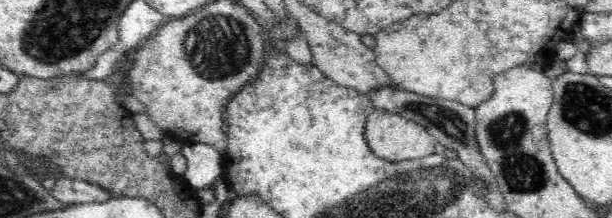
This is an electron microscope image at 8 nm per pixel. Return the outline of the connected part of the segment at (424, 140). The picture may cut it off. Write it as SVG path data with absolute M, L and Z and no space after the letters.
M377 109L368 117L365 138L371 151L381 159L401 161L403 159L421 159L435 153L437 141L422 125L401 115Z

